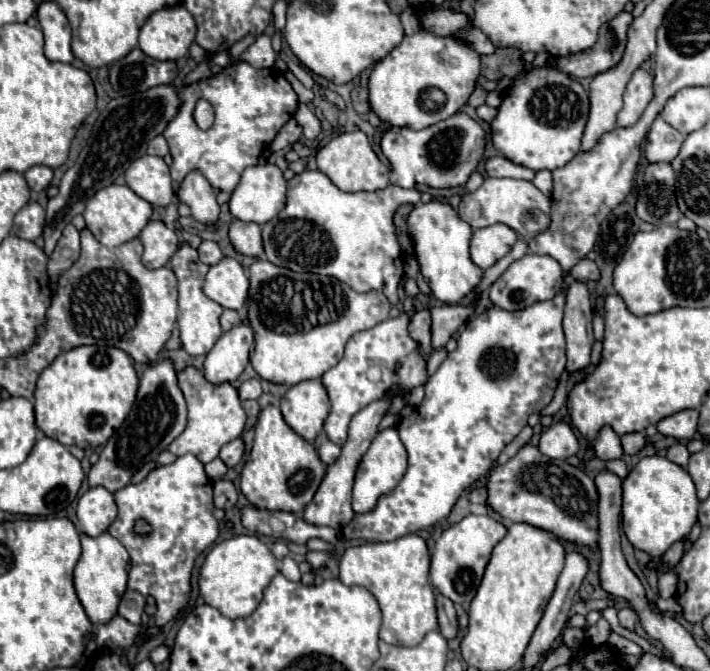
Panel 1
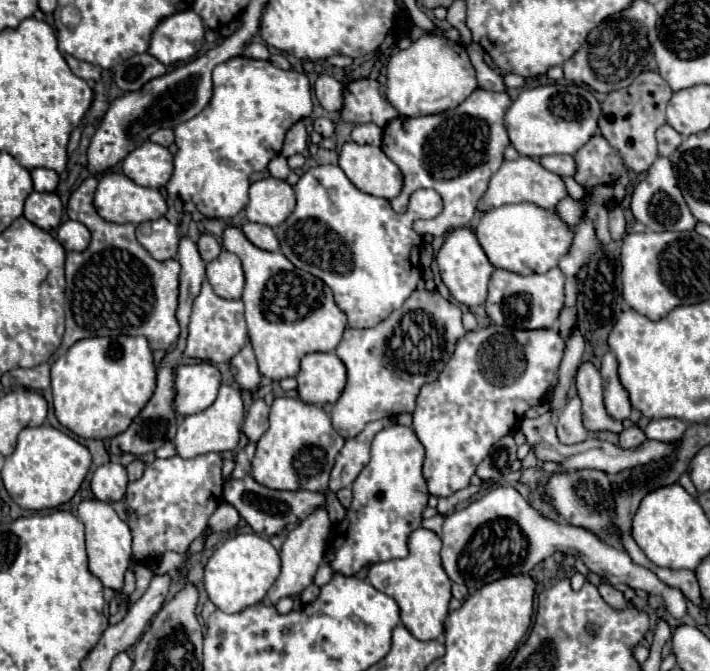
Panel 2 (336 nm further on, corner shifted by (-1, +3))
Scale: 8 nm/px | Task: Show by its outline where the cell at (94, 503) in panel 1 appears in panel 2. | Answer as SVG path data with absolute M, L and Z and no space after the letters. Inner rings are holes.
M108 462L94 470L90 488L98 500L118 502L124 498L128 486L128 472L122 464Z

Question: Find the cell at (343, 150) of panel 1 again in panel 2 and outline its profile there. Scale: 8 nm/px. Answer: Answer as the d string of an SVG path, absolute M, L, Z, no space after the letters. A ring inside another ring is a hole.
M348 142L340 152L340 168L352 184L366 194L392 200L402 190L400 168L382 152L382 148Z

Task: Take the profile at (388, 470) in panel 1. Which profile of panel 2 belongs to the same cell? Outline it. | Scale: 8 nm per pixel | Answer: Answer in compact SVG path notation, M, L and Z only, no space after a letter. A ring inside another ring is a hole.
M394 424L376 434L372 442L372 458L352 484L352 504L346 510L344 520L338 522L330 534L328 550L334 552L334 560L330 562L334 574L354 576L370 564L408 556L408 536L422 526L422 512L426 510L430 496L422 474L422 464L424 464L424 446L412 428Z

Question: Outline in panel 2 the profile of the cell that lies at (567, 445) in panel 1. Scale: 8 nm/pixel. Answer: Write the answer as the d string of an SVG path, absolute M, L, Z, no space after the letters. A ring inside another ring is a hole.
M578 396L568 400L566 406L558 412L556 430L558 430L558 438L562 444L576 444L588 438L588 430L582 424L582 410L580 410Z

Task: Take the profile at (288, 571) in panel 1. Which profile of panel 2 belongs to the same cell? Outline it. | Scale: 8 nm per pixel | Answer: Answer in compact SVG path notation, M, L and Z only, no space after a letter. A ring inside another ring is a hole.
M320 508L318 512L314 512L312 516L308 516L306 520L302 520L300 526L294 528L294 530L288 534L288 538L286 538L282 550L280 550L282 572L280 572L280 576L276 578L276 582L272 584L272 588L268 590L268 594L264 596L264 600L262 600L264 606L276 606L278 600L284 598L284 596L296 598L296 596L300 596L300 592L302 592L306 586L312 584L314 574L316 574L318 566L320 566L322 560L324 560L324 550L326 550L326 540L328 540L328 536L330 536L330 530L332 530L332 522L328 520L328 512L326 512L326 508Z

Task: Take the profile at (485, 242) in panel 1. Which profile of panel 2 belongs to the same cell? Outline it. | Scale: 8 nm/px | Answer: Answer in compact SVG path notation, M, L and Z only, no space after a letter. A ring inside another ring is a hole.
M522 202L522 204L506 204L500 208L488 210L480 218L480 224L476 228L476 238L494 268L504 268L508 272L524 274L524 276L526 274L544 274L544 272L556 268L560 258L570 252L570 246L574 240L574 226L566 224L556 210L544 210L532 202Z

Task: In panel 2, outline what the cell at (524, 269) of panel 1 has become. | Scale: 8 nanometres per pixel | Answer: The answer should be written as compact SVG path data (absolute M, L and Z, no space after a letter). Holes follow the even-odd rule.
M552 268L546 274L520 276L508 270L494 270L488 288L486 314L498 326L508 326L514 330L540 330L554 328L558 314L564 306L564 274L560 268Z

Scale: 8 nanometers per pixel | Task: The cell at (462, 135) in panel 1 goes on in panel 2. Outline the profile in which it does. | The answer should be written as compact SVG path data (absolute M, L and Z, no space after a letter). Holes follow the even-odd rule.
M474 90L460 106L434 114L406 118L398 116L384 128L382 150L402 170L404 188L392 200L396 212L406 212L408 196L420 188L432 188L444 200L442 212L432 220L416 220L414 228L424 234L444 236L454 228L462 228L476 212L478 200L484 196L492 174L504 160L504 148L510 144L504 126L504 114L512 104L506 92Z

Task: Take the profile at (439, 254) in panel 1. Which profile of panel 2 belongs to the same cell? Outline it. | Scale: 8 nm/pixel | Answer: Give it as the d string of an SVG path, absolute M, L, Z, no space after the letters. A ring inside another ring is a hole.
M456 228L456 230L448 232L436 260L438 260L440 274L442 274L442 282L448 286L448 290L456 302L466 304L468 308L486 302L488 280L490 280L490 274L494 272L494 266L486 258L486 254L472 230Z

